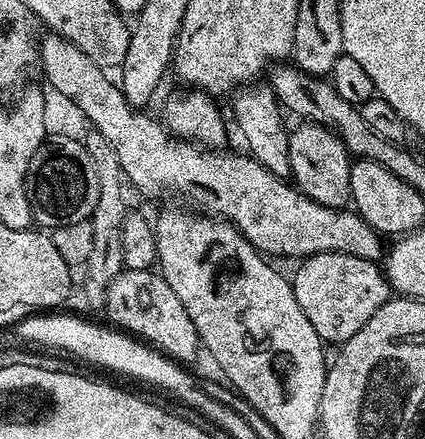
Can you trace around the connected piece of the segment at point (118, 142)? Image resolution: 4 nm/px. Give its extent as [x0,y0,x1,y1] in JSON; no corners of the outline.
[38,33,383,262]

